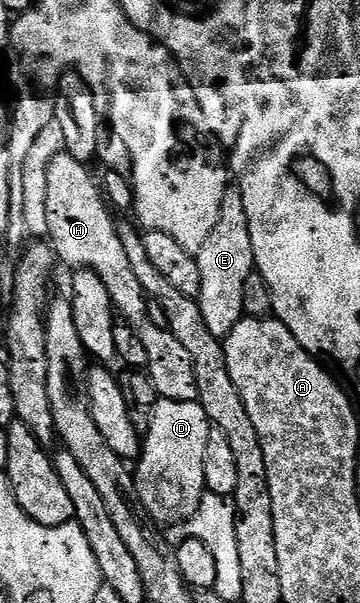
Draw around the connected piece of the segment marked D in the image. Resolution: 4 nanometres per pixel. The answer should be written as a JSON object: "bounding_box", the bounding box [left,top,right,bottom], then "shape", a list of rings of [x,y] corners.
{"bounding_box":[134,400,213,526],"shape":[[[158,400],[154,406],[153,420],[150,422],[147,435],[143,437],[139,457],[134,464],[134,491],[149,521],[157,520],[158,523],[164,524],[163,526],[185,524],[198,511],[206,494],[204,463],[206,442],[210,438],[212,429],[213,425],[208,419],[206,410],[202,410],[202,406],[196,400],[190,402]]]}

